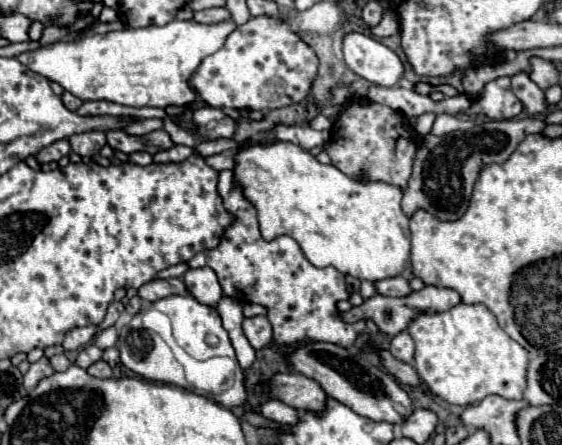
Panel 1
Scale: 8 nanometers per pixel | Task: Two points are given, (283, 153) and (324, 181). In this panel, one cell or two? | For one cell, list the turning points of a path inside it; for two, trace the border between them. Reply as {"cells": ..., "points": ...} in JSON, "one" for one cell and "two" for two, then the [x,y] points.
{"cells":"one","points":[[291,180]]}

